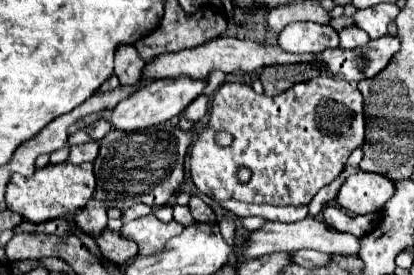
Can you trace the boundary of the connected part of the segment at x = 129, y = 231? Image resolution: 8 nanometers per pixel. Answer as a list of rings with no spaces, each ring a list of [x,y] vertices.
[[[149,214],[149,216],[137,218],[133,222],[127,222],[123,226],[123,234],[137,242],[141,256],[147,256],[147,254],[155,254],[157,250],[161,250],[165,246],[165,242],[169,238],[177,236],[179,224],[177,222],[163,224],[157,216]]]

